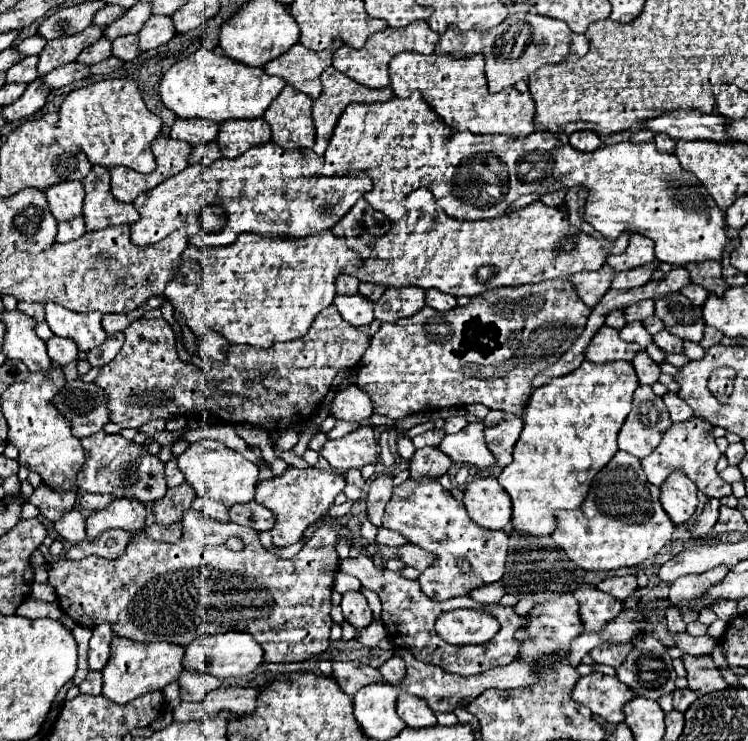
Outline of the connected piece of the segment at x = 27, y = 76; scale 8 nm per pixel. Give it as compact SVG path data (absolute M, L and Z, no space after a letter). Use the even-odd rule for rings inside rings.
M25 57L21 63L13 65L7 71L7 83L31 83L33 79L39 77L37 73L37 61L39 57Z

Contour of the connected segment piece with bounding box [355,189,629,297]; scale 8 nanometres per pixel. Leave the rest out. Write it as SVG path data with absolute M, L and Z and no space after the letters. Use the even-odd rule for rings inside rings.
M417 189L409 197L405 197L405 207L407 207L405 217L391 225L391 229L373 247L371 257L365 259L363 265L357 269L355 277L359 281L375 283L385 289L415 285L421 289L439 289L455 297L463 297L463 295L477 297L497 287L541 283L547 279L569 277L579 271L597 271L603 267L609 255L623 253L627 247L627 239L629 239L629 235L621 235L617 241L607 241L605 237L593 239L585 235L583 231L579 231L577 227L573 227L563 209L547 207L541 201L535 201L517 213L489 219L489 221L455 221L447 217L443 209L437 205L435 197L427 189ZM479 267L491 267L493 275L487 281L477 279Z

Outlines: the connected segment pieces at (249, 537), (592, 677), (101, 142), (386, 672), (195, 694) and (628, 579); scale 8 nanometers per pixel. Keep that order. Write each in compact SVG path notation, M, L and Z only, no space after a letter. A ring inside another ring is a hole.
M115 499L105 511L95 511L86 520L87 539L95 540L109 529L123 529L133 533L125 553L119 559L103 559L89 555L81 561L55 561L51 563L49 583L57 591L59 605L77 625L93 627L109 623L117 637L133 641L167 641L175 645L189 645L201 635L217 635L227 631L251 633L265 651L267 663L297 663L321 655L329 647L331 631L331 591L335 573L339 569L339 555L335 545L339 539L353 543L351 531L341 523L323 523L303 545L293 559L281 559L271 555L257 539L257 531L241 527L237 523L219 523L203 517L199 511L189 509L185 513L185 537L179 543L159 543L145 537L143 515L147 509L137 499ZM229 537L239 537L245 543L243 551L231 551L225 547Z
M589 673L581 677L573 691L571 697L589 707L595 715L603 717L607 723L623 723L623 705L635 697L635 693L621 683L617 677L609 677L603 673Z
M105 79L75 89L65 97L58 114L59 121L49 141L61 145L65 151L83 151L93 165L107 169L123 165L145 175L155 169L151 143L159 137L163 121L145 107L135 81Z
M395 655L395 657L391 657L389 661L385 661L385 663L379 667L379 671L381 671L381 675L385 677L387 683L399 685L399 681L405 677L405 663L403 663L403 659L401 659L399 655Z
M185 669L177 681L181 685L183 701L201 701L209 691L213 691L221 685L221 681L217 677L205 675L205 673L193 673L189 669Z
M625 575L625 577L609 577L605 581L601 581L597 585L601 591L607 591L609 595L619 597L621 601L625 601L625 597L629 599L629 595L639 587L637 585L637 577L635 575Z

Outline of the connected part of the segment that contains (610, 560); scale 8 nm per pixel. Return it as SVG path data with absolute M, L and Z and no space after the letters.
M619 451L591 481L585 501L577 509L557 511L557 529L551 539L567 553L567 557L585 571L613 571L621 567L637 567L649 557L655 557L673 537L673 521L663 511L659 501L659 487L647 481L641 461L625 451Z

